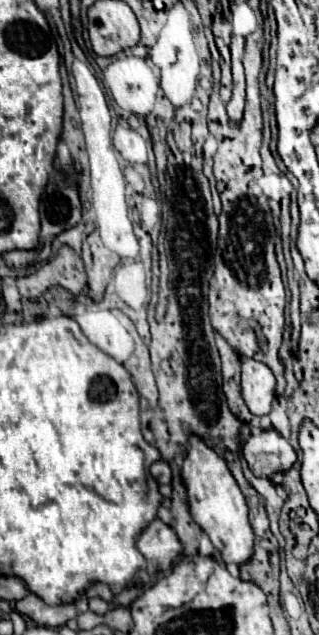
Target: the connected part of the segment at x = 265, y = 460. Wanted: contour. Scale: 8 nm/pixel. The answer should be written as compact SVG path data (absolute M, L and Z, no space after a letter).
M261 430L259 434L253 434L243 446L243 456L257 478L287 472L297 460L291 444L275 430Z

